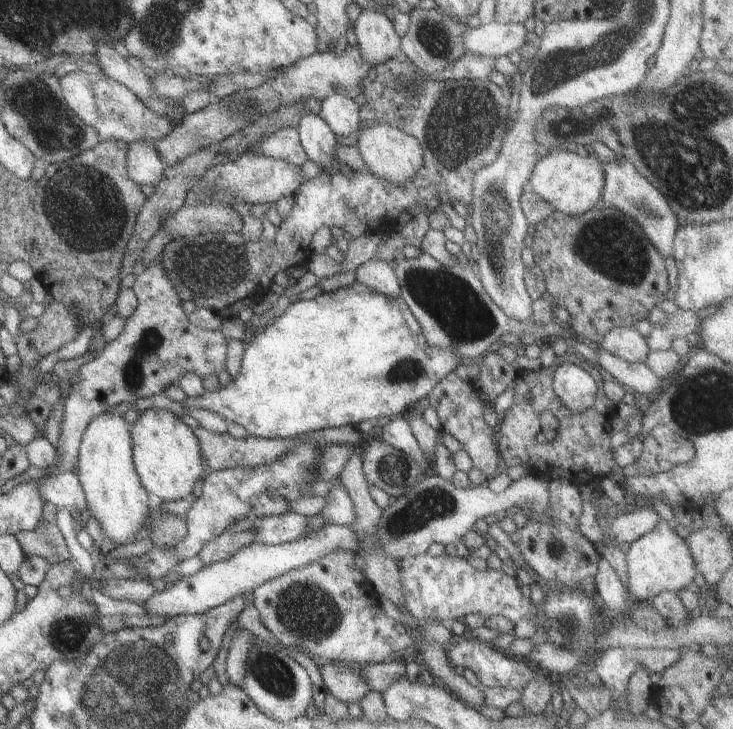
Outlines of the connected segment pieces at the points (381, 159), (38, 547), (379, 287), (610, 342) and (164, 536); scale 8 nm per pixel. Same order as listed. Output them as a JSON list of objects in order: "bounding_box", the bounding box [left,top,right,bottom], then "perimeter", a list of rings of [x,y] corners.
[{"bounding_box":[356,124,424,184],"perimeter":[[[376,124],[370,128],[358,128],[356,138],[358,138],[356,148],[358,148],[362,160],[366,160],[364,164],[370,168],[371,173],[388,180],[388,182],[404,184],[410,178],[414,178],[416,172],[424,164],[424,150],[422,150],[420,142],[393,126]]]},{"bounding_box":[15,503,71,565],"perimeter":[[[46,503],[40,524],[34,530],[15,534],[26,557],[36,555],[47,560],[51,565],[60,564],[71,558],[68,545],[56,525],[58,509],[56,505]]]},{"bounding_box":[355,259,400,298],"perimeter":[[[370,259],[361,264],[355,270],[355,280],[388,298],[396,298],[400,294],[394,267],[382,260]]]},{"bounding_box":[598,326,651,363],"perimeter":[[[614,326],[608,330],[598,347],[633,363],[643,363],[651,349],[646,338],[636,328],[623,326]]]},{"bounding_box":[146,506,186,548],"perimeter":[[[150,506],[146,525],[150,530],[149,538],[160,548],[174,546],[186,536],[184,516],[174,516],[166,510],[160,510],[159,506]]]}]

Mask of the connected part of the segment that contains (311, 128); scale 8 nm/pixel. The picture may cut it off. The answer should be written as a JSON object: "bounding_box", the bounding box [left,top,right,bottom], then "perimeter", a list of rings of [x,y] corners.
{"bounding_box":[295,114,339,171],"perimeter":[[[302,114],[295,128],[308,160],[318,164],[320,170],[329,171],[339,145],[332,129],[318,114]]]}

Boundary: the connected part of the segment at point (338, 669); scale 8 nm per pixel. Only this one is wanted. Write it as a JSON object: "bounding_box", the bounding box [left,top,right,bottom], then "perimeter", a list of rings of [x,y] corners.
{"bounding_box":[318,662,372,703],"perimeter":[[[340,662],[318,664],[325,692],[344,703],[360,702],[372,688],[364,682],[357,666]]]}

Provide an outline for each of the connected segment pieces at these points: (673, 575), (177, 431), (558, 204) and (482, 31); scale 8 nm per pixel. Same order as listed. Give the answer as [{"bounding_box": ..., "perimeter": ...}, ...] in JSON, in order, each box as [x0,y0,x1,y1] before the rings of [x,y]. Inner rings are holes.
[{"bounding_box":[624,518,698,602],"perimeter":[[[664,518],[658,524],[638,538],[630,546],[624,547],[626,556],[626,590],[639,602],[647,602],[657,594],[668,591],[678,592],[694,582],[698,575],[696,560],[692,558],[684,538],[675,531],[675,523],[670,524]]]},{"bounding_box":[130,407,207,501],"perimeter":[[[151,407],[130,427],[133,463],[148,494],[170,501],[191,497],[194,484],[207,472],[196,434],[171,410]]]},{"bounding_box":[524,150,604,216],"perimeter":[[[549,150],[547,156],[540,157],[534,165],[531,178],[524,185],[526,191],[533,192],[566,216],[578,216],[588,212],[602,196],[604,188],[604,167],[596,154],[579,156],[568,150]]]},{"bounding_box":[462,23,528,56],"perimeter":[[[478,23],[476,28],[466,25],[462,34],[462,46],[466,54],[478,56],[510,55],[526,43],[528,29],[524,23]]]}]

